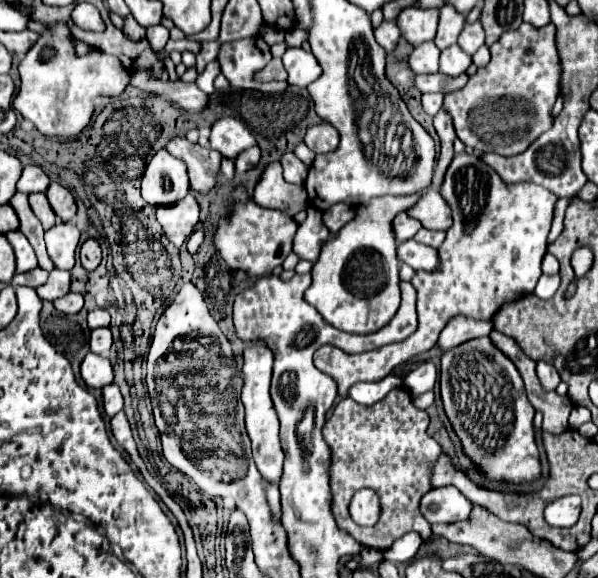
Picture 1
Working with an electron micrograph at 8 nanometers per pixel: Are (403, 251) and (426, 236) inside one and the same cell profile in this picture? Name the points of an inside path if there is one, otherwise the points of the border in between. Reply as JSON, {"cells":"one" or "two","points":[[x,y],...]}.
{"cells":"two","points":[[413,238],[415,239],[415,241],[418,241],[423,245],[429,245],[429,247],[434,247],[436,250],[438,250]]}

